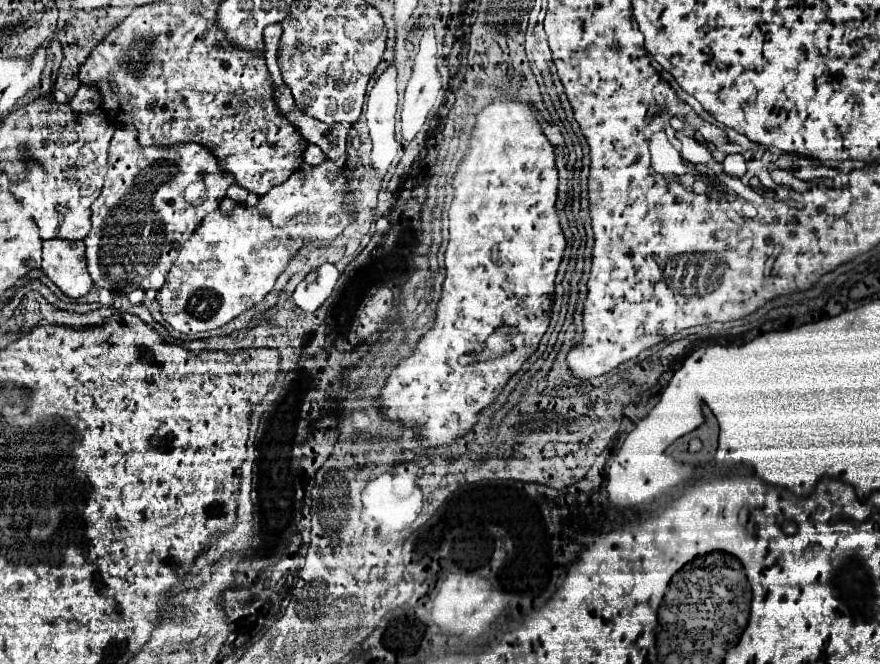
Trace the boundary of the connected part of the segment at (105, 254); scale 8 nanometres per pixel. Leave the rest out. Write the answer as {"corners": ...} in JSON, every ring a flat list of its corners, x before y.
{"corners":[[118,126,110,142,104,186,92,204,92,230,84,238,94,284,116,294,136,288,160,290,180,246,206,214,218,210,232,184,234,178,220,170,206,146,188,142,142,148,132,126]]}

